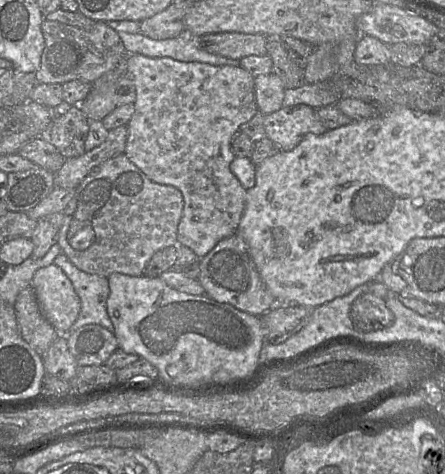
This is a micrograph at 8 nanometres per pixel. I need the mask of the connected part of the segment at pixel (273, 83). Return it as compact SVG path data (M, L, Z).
M274 73L255 77L255 98L258 110L264 115L273 113L283 107L285 85Z

